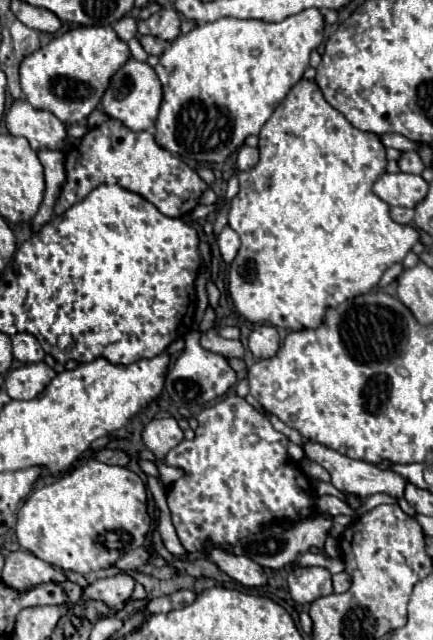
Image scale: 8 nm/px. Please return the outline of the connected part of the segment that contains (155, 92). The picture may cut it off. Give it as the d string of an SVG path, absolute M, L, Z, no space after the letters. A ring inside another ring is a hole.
M129 59L121 67L121 71L117 71L117 75L113 75L111 85L105 91L101 103L103 103L103 109L109 117L119 119L131 131L145 131L155 125L161 99L163 99L163 89L161 89L161 81L159 81L155 69L149 63Z

